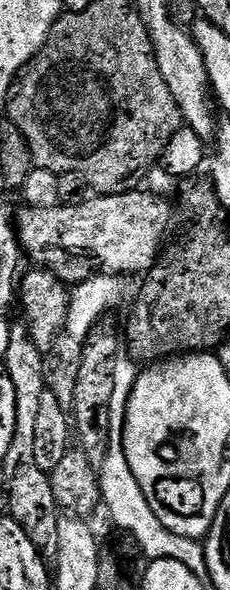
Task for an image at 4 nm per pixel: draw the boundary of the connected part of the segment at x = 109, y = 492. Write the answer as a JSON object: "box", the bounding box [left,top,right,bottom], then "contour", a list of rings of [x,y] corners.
{"box":[100,441,190,559],"contour":[[[114,441],[109,444],[108,454],[100,464],[100,486],[101,502],[110,510],[111,521],[119,527],[117,529],[119,532],[129,535],[138,542],[138,549],[146,559],[151,555],[160,555],[163,559],[167,559],[170,555],[190,555],[190,551],[186,551],[186,543],[182,543],[184,537],[164,529],[156,513],[152,513],[140,485],[128,469],[121,442]]]}

